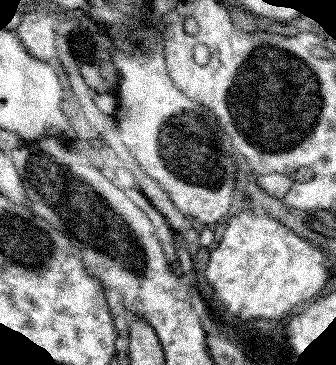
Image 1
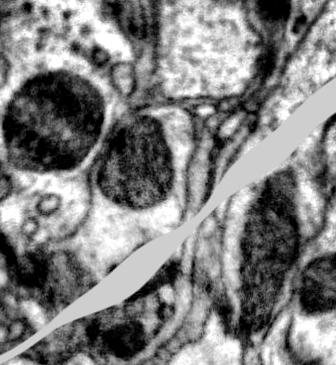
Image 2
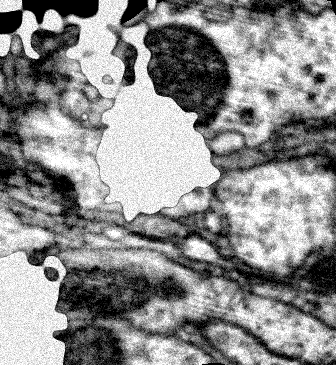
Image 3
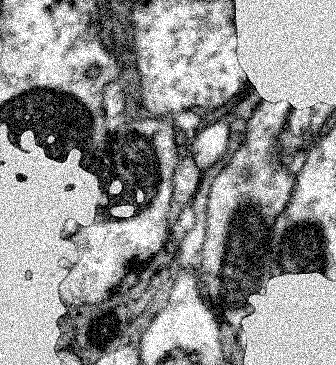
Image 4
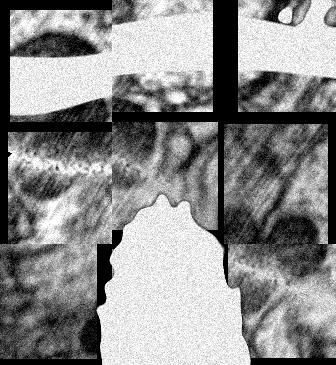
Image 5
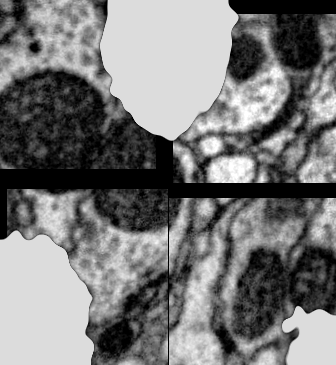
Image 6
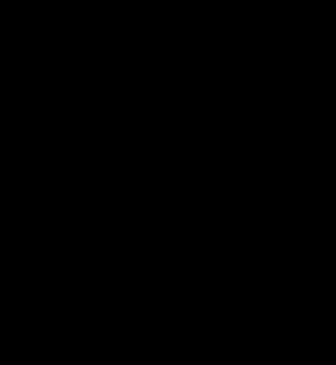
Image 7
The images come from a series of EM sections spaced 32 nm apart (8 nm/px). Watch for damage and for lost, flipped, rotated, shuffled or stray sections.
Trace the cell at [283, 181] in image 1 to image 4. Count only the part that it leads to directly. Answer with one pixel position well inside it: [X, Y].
[114, 93]

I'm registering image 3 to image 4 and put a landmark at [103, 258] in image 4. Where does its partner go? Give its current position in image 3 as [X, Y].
[66, 153]

